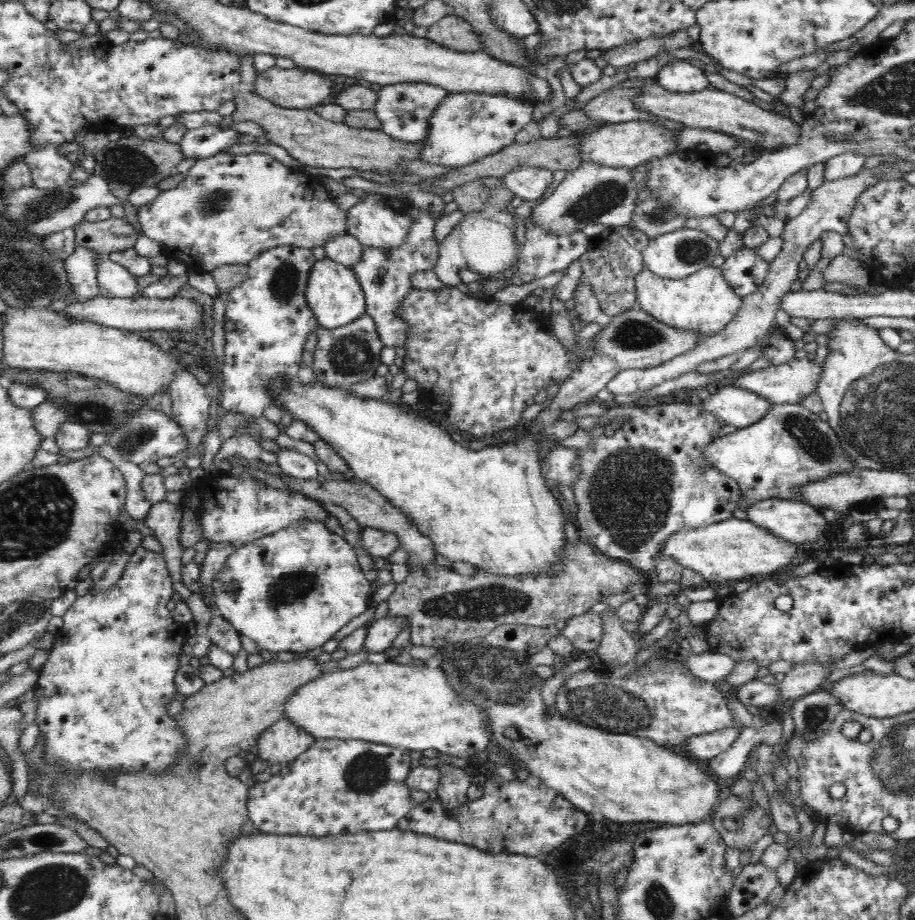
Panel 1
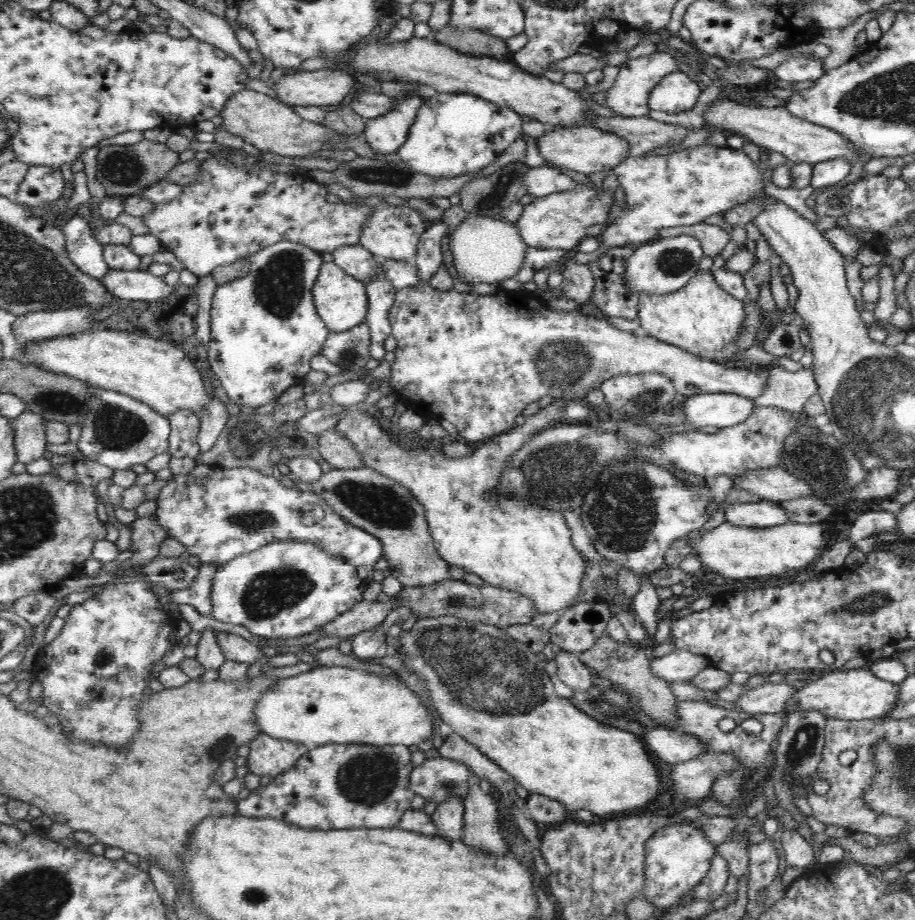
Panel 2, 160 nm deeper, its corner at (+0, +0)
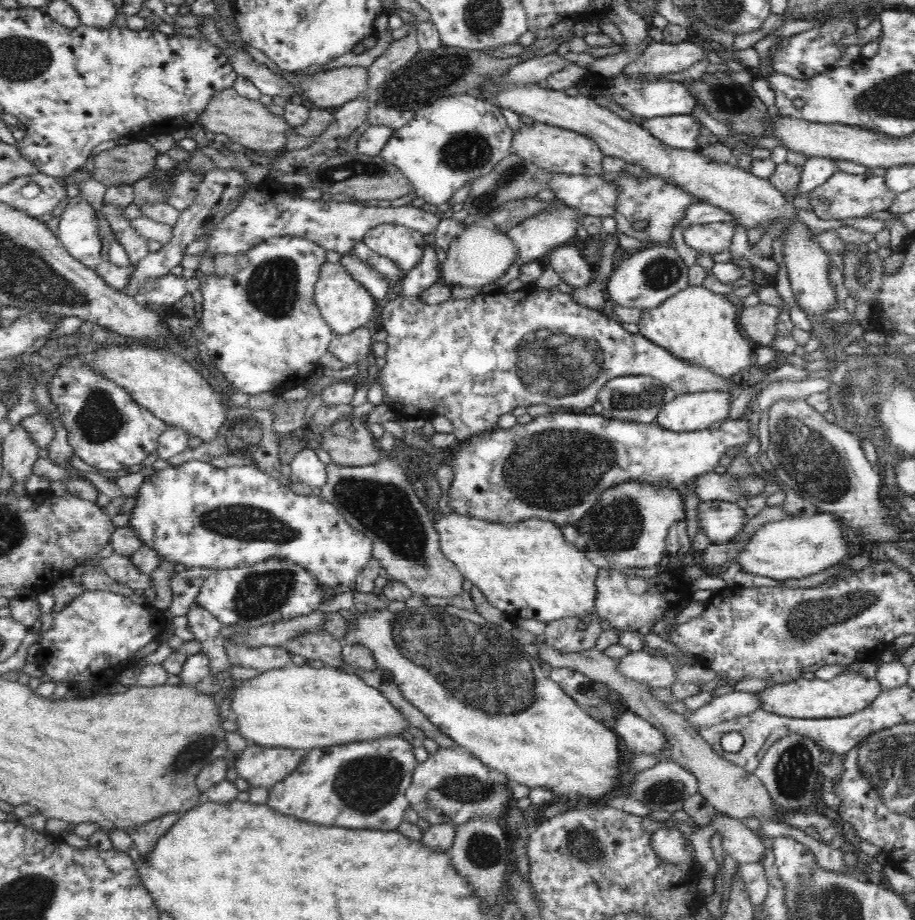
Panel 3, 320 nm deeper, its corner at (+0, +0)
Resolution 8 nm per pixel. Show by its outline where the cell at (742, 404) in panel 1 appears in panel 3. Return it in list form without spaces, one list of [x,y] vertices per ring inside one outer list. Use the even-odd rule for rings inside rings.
[[[696,392],[678,395],[663,406],[656,423],[672,432],[705,430],[711,424],[726,422],[732,405],[729,392]]]

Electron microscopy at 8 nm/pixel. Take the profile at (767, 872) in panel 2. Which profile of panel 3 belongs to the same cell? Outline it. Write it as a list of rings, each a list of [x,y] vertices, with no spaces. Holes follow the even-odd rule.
[[[716,811],[709,826],[714,835],[722,836],[722,847],[726,855],[730,855],[736,863],[759,863],[766,858],[766,846],[762,838],[752,832],[740,819]]]

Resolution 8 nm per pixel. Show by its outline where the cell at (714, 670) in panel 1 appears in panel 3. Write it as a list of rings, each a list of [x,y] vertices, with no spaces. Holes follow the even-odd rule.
[[[646,651],[631,652],[619,658],[617,671],[626,678],[650,687],[668,688],[678,682],[674,675],[674,665],[666,657],[653,657]]]

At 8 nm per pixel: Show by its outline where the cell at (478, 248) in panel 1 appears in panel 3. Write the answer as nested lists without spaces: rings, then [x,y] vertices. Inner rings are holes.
[[[472,224],[464,227],[462,232],[451,242],[447,257],[439,268],[440,280],[419,294],[426,304],[440,304],[451,297],[452,288],[479,288],[505,275],[509,266],[517,257],[518,249],[504,232],[488,224]]]

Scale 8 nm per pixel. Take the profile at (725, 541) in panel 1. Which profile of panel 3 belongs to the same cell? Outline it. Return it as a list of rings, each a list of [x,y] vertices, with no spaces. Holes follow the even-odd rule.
[[[818,513],[810,518],[792,517],[764,524],[734,560],[746,572],[783,581],[818,574],[840,564],[848,556],[848,544],[838,517],[832,513]]]

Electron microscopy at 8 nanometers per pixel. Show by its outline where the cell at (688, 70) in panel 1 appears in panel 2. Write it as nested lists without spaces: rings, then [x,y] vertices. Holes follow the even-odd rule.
[[[683,71],[670,72],[649,90],[649,110],[660,110],[680,114],[694,108],[702,92],[699,83],[690,79]]]

